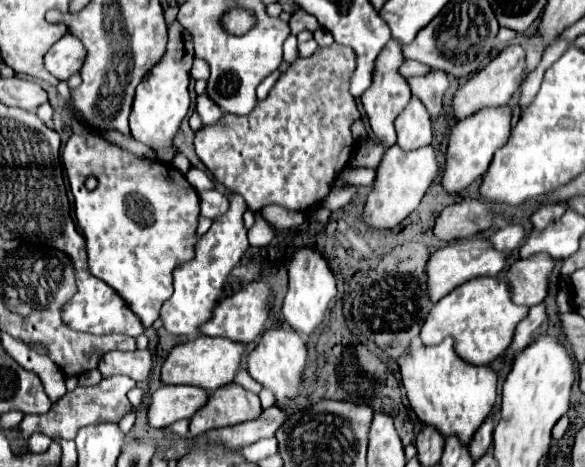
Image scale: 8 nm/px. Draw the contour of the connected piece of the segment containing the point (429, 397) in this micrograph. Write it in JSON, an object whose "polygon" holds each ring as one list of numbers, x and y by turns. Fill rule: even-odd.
{"polygon":[[446,337,438,345,412,347,400,359,400,373,418,419,426,425,436,425,446,437,460,435,464,443,470,443,476,427,480,427,496,401,496,371,490,365,472,365,458,357,454,337]]}

